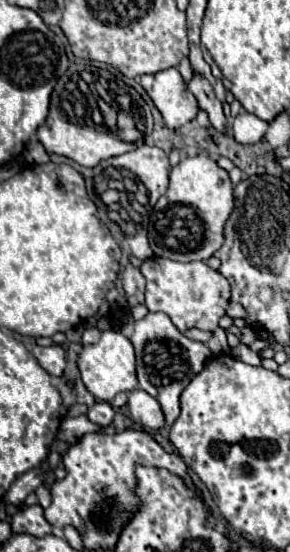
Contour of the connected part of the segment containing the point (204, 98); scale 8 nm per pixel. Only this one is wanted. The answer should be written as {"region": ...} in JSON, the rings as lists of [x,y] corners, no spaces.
{"region":[[[193,74],[193,78],[189,80],[187,88],[191,90],[191,94],[197,98],[199,102],[199,108],[205,110],[209,114],[209,120],[213,124],[213,128],[217,128],[219,132],[227,132],[225,130],[225,114],[223,114],[223,106],[221,102],[217,100],[215,92],[213,92],[213,86],[209,84],[209,80],[201,74]]]}

